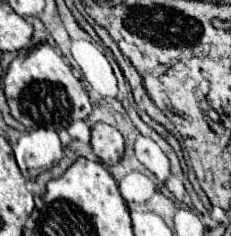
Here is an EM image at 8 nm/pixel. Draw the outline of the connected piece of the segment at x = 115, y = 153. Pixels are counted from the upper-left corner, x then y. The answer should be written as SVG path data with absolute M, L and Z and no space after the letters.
M95 123L93 125L91 145L93 145L93 153L105 165L115 165L123 157L123 135L107 123Z

